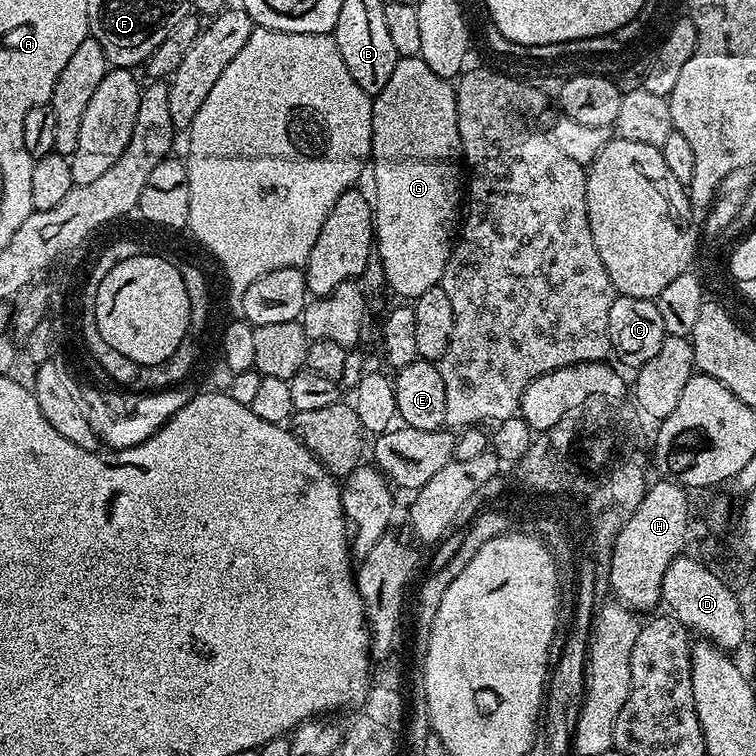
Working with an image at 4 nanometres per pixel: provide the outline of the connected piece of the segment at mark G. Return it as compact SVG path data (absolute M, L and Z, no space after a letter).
M419 56L397 59L390 82L372 101L370 176L371 172L376 187L374 252L384 271L384 280L400 296L415 298L426 294L426 290L439 285L458 232L458 217L462 212L462 153L455 87L434 74Z

